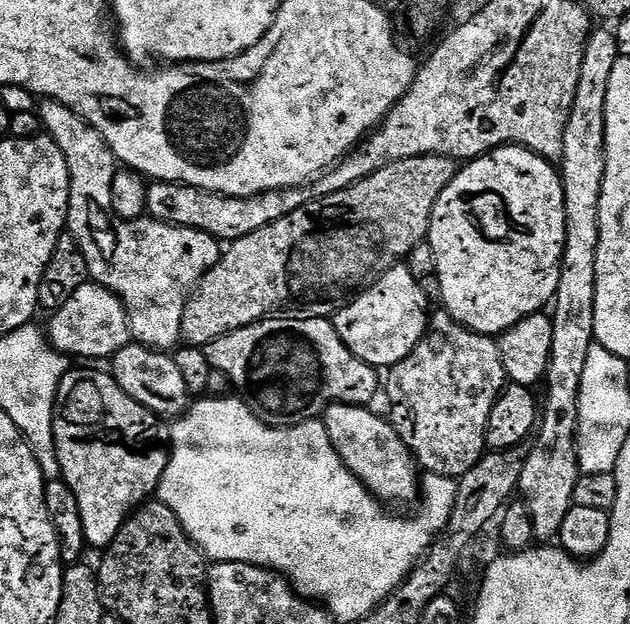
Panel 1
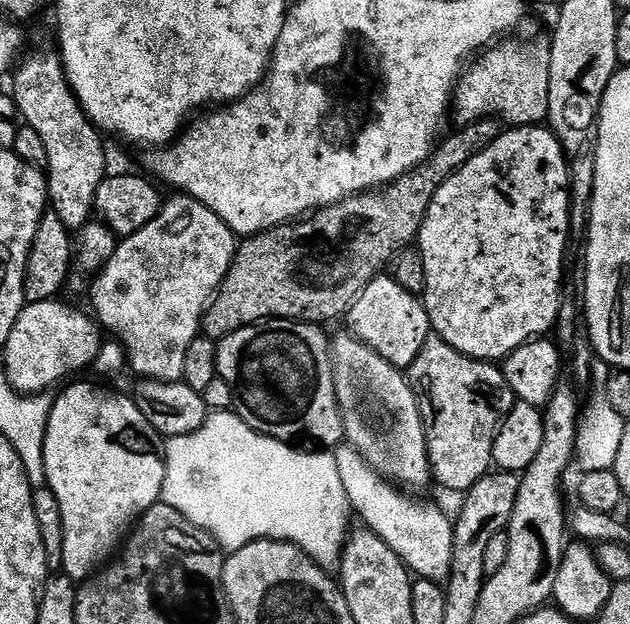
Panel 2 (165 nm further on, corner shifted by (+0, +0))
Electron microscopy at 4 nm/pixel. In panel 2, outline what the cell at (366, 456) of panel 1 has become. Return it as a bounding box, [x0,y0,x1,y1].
[334,446,454,582]

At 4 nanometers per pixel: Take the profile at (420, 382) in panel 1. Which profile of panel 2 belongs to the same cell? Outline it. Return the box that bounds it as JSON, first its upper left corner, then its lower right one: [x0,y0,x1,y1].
[406,334,517,493]

